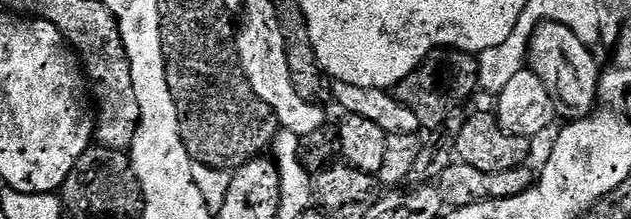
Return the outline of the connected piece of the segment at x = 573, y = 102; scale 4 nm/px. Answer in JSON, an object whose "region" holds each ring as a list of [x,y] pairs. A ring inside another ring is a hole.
{"region":[[[544,21],[534,27],[528,54],[529,68],[542,77],[554,94],[555,102],[561,108],[563,105],[574,119],[589,117],[600,101],[598,88],[603,70],[598,69],[598,61],[590,53],[593,53],[591,46],[584,44],[572,30],[559,22]]]}

